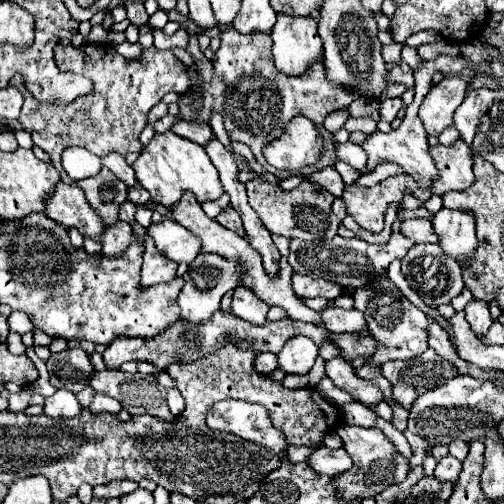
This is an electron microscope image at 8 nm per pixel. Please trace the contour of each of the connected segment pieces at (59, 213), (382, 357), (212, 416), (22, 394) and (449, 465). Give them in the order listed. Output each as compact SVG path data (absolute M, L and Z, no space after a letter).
M60 182L54 196L46 204L46 216L64 228L78 228L82 236L88 236L102 244L104 222L96 208L84 198L84 190L74 184Z
M384 276L370 286L358 288L354 292L354 308L364 312L368 320L370 334L378 340L378 352L368 361L368 364L382 365L386 360L410 360L428 350L428 316L416 308L402 292Z
M242 400L216 402L208 414L208 428L228 430L244 440L258 442L276 452L282 452L286 448L284 434L272 426L268 410L260 404Z
M22 388L18 394L10 394L8 398L8 410L14 410L14 412L22 412L26 406L28 406L28 400L30 400L32 392L28 388Z
M446 456L442 458L438 464L436 464L436 470L434 470L434 476L440 478L440 480L456 480L458 474L462 470L462 464L452 458L452 456Z

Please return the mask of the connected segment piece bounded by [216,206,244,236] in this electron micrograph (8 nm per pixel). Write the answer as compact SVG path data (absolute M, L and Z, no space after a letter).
M228 206L228 208L224 208L218 216L216 216L216 222L220 222L224 228L228 228L228 230L232 230L232 232L236 232L236 234L240 234L240 236L244 236L244 228L242 228L242 220L240 220L240 214L232 208L232 206Z

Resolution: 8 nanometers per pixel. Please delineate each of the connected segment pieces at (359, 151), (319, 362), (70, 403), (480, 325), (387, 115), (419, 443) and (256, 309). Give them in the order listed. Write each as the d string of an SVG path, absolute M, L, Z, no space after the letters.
M346 142L346 144L338 144L336 146L336 160L344 160L348 162L352 168L360 170L360 166L366 164L366 154L364 154L364 148L360 145L352 144L352 142Z
M318 356L314 366L307 374L308 383L310 387L316 387L322 379L322 377L325 375L325 364L326 361L320 356Z
M56 390L56 394L46 398L44 402L44 414L52 418L74 418L80 414L80 410L80 402L68 390Z
M472 300L466 308L466 320L472 328L472 332L476 336L480 334L486 334L488 332L488 326L492 326L492 318L490 318L490 312L488 312L488 304L486 302L480 302L480 300Z
M386 98L382 100L380 104L380 120L386 120L386 122L392 122L396 116L398 116L398 110L402 108L402 100L400 98Z
M404 430L404 436L408 438L408 442L410 442L412 450L414 450L414 456L410 458L410 468L414 468L418 466L418 464L422 464L422 460L424 460L424 452L426 452L426 448L430 448L430 444L424 442L422 438L418 438L416 434L412 434L410 430Z
M234 290L234 300L232 300L232 314L250 322L250 324L264 324L266 322L266 314L268 314L268 304L262 302L260 298L256 298L256 294L252 294L250 290Z

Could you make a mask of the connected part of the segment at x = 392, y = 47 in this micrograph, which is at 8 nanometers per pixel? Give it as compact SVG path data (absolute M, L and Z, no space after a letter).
M396 42L384 46L384 48L382 48L384 60L386 60L386 62L400 62L400 60L402 60L402 56L400 56L402 48L404 48L404 46L400 46L400 44L396 44Z

